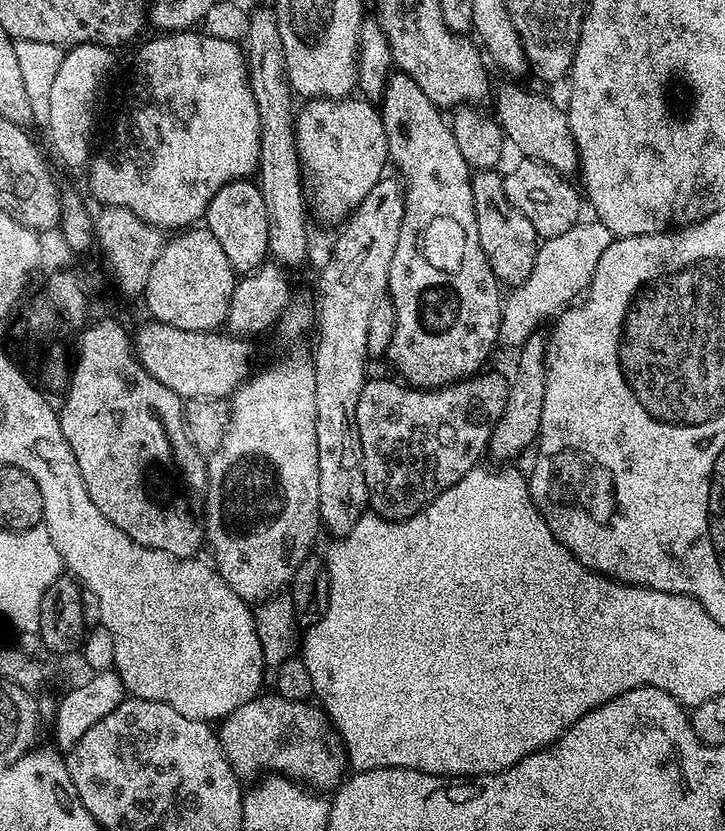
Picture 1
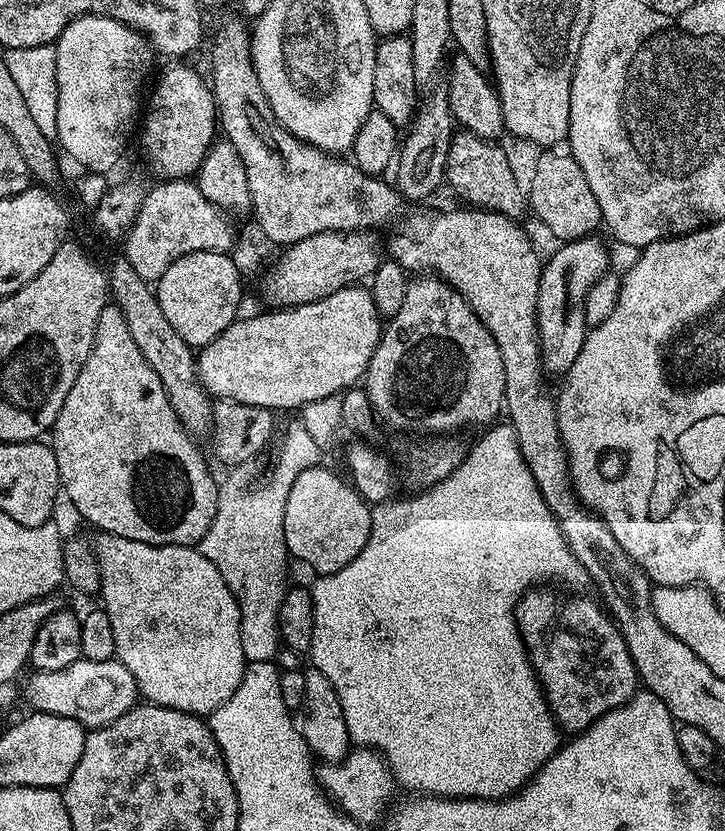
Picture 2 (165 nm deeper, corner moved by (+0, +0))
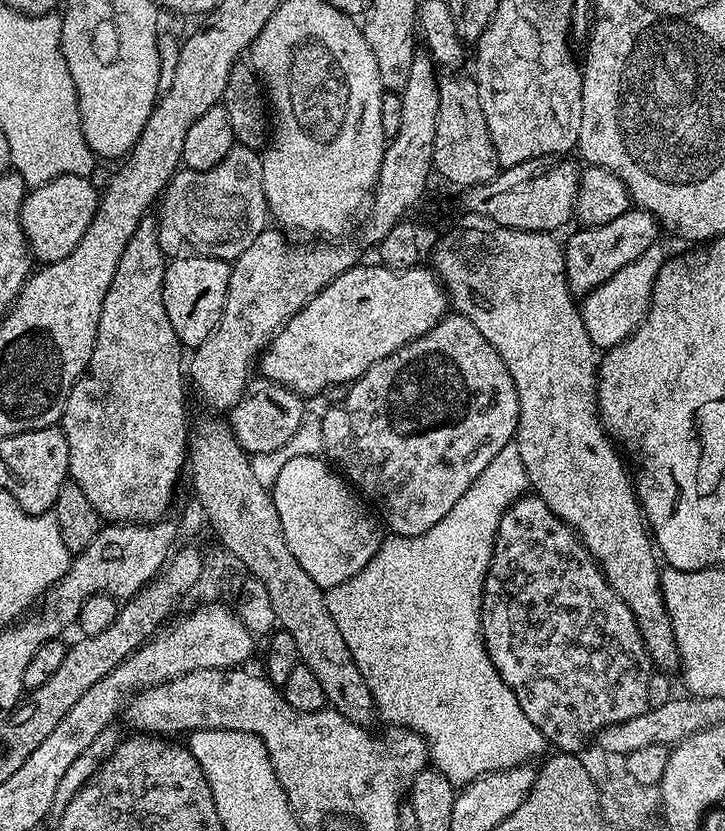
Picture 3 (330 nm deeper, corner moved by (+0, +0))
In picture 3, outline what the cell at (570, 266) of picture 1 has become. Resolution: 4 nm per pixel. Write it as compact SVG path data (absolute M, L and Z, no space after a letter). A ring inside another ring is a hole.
M652 244L646 254L630 262L630 266L622 266L622 270L618 270L610 279L583 297L580 316L584 319L586 334L590 334L590 342L597 350L607 350L621 344L648 315L652 303L652 287L666 259L662 244Z

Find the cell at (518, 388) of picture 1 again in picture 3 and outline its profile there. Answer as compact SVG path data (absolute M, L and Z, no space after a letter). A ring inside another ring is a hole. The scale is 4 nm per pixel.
M635 206L629 207L626 214L614 218L614 222L606 222L602 226L587 226L579 229L563 245L564 265L568 289L577 297L583 298L593 292L598 285L606 282L622 266L630 266L641 254L646 254L652 244L657 243L662 229L655 216Z

